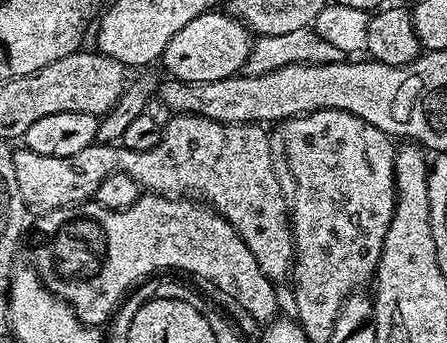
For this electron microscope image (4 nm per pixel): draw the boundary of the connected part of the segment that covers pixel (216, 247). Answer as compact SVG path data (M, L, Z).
M142 194L137 197L137 201L131 206L127 206L123 210L111 210L96 202L86 202L83 204L71 204L68 208L56 208L50 212L40 213L37 219L37 233L33 236L33 260L32 267L36 268L37 275L41 277L42 282L49 287L49 291L55 293L59 299L65 300L73 307L73 313L81 319L82 322L90 326L101 326L112 317L117 311L123 297L140 281L142 278L149 278L152 272L161 272L164 268L178 268L181 272L190 272L193 276L198 276L201 280L206 280L209 284L214 284L219 291L225 296L230 296L235 303L241 304L241 308L253 320L261 320L260 322L269 322L278 315L277 312L277 292L274 281L268 280L263 274L263 270L259 270L259 262L255 262L255 254L251 254L251 250L247 246L247 242L243 242L243 238L239 238L239 234L224 218L214 212L212 208L204 203L198 202L193 198L174 198L172 196L154 196L152 194Z

